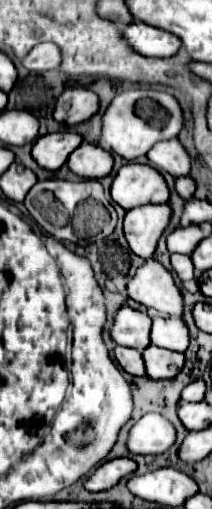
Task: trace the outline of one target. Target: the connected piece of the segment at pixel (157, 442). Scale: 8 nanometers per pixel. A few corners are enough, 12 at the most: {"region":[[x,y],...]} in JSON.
{"region":[[157,413],[131,429],[127,449],[161,455],[177,439],[175,427]]}

